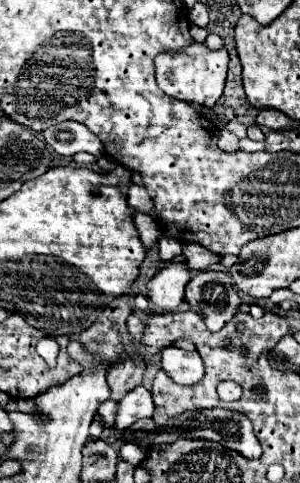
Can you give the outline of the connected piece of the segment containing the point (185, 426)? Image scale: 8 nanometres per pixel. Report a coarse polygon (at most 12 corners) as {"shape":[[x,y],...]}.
{"shape":[[226,407],[186,411],[164,427],[140,419],[132,429],[218,441],[248,459],[262,447],[244,413]]}

